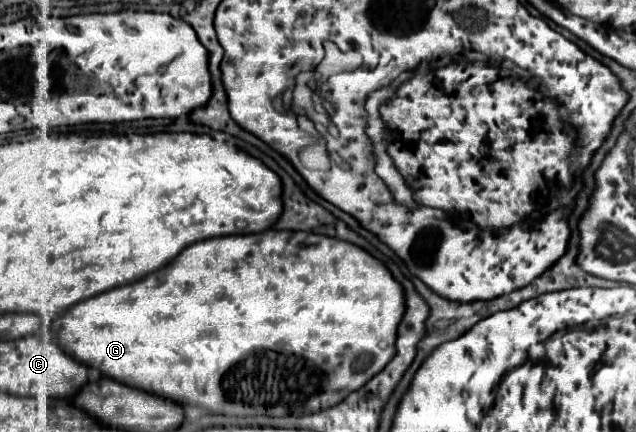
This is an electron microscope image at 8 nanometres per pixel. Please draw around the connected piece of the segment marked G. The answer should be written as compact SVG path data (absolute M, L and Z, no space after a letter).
M272 228L260 234L218 236L190 244L168 266L144 276L142 280L118 286L114 290L108 290L106 294L88 298L86 302L78 302L78 306L70 308L60 320L52 324L52 330L60 336L60 344L70 356L74 354L74 358L86 362L90 368L96 368L102 374L116 378L118 382L126 382L150 394L158 394L182 404L198 404L230 416L306 416L336 406L338 402L342 402L342 398L370 382L370 378L374 378L394 358L398 322L402 320L404 312L404 286L392 276L384 262L368 254L364 248L322 234Z

